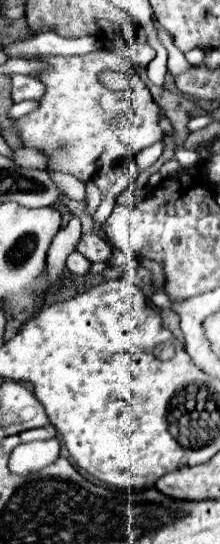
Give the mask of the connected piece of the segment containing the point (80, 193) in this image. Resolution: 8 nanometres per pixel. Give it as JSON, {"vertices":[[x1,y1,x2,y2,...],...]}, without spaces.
{"vertices":[[50,173,54,181,60,183,60,187,66,191,66,195,74,201,86,201,86,189,84,189,84,183,78,181,76,177,72,175,66,175,66,173]]}

